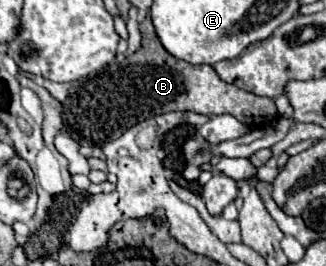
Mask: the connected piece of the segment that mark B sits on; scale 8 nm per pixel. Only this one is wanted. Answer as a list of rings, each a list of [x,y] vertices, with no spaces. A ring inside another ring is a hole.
[[[149,16],[139,24],[139,30],[143,40],[135,54],[121,62],[113,62],[105,72],[71,86],[69,96],[63,102],[63,122],[73,140],[101,146],[109,140],[117,140],[131,126],[171,110],[189,110],[209,116],[231,114],[251,128],[269,126],[277,118],[277,108],[271,98],[261,98],[223,82],[213,66],[193,66],[171,56],[159,44]]]

